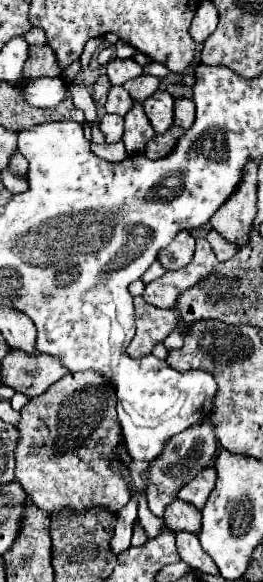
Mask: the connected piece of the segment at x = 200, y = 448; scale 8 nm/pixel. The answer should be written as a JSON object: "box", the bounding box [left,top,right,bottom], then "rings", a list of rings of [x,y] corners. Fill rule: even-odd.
{"box":[146,422,216,518],"rings":[[[198,422],[196,426],[190,426],[188,430],[176,434],[176,438],[172,438],[172,442],[168,442],[168,446],[164,448],[164,454],[156,458],[156,462],[152,462],[150,466],[150,486],[146,492],[150,512],[162,518],[164,508],[176,498],[178,490],[192,478],[196,478],[196,474],[200,474],[206,466],[210,466],[214,456],[216,456],[216,438],[210,422]]]}

